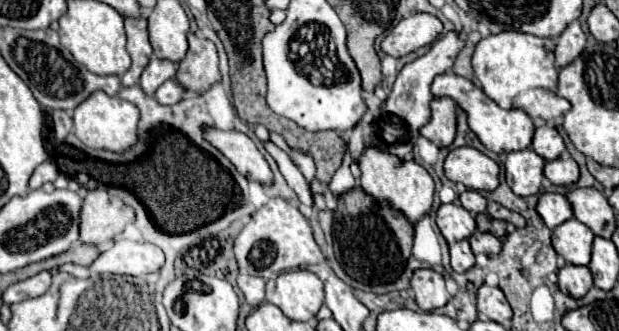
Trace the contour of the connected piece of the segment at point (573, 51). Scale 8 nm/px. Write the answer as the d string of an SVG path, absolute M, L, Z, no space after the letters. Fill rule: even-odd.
M571 22L567 30L555 40L555 66L561 70L569 66L583 50L585 50L585 34L579 26L579 22Z

